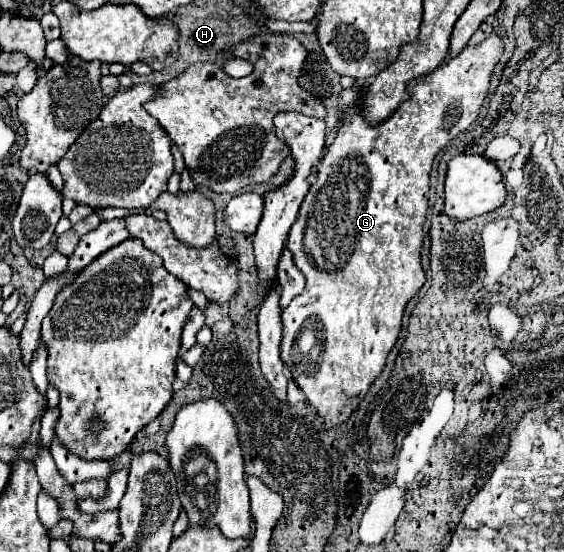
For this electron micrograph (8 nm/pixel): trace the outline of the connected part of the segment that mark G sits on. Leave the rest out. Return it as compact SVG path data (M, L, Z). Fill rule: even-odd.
M483 23L457 57L447 57L437 69L417 81L411 81L409 99L379 125L369 125L365 121L361 113L365 89L357 81L339 95L339 111L343 115L341 125L321 159L317 181L305 195L299 217L287 239L287 249L293 253L295 265L303 271L307 283L303 293L299 293L289 307L281 311L281 359L303 389L309 405L313 405L325 419L327 429L347 421L365 397L369 385L379 377L385 359L399 337L403 309L425 283L419 257L425 215L429 209L431 163L447 141L465 131L477 119L489 91L493 69L501 55L501 37L489 23Z

